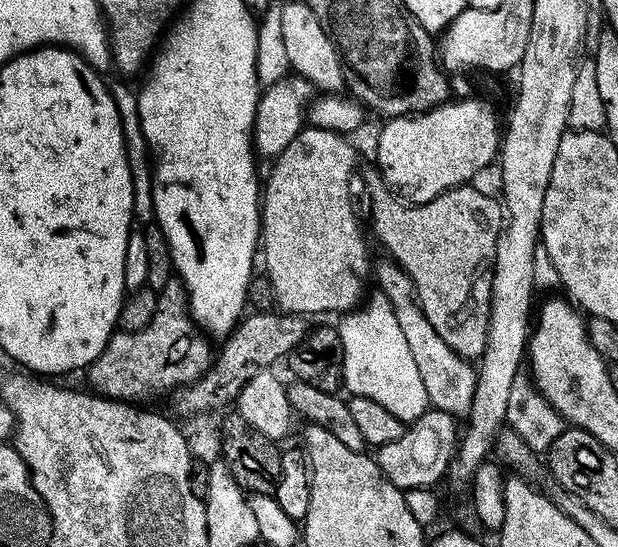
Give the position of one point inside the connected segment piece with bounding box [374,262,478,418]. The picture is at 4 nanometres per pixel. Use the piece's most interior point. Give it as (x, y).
(450, 380)

